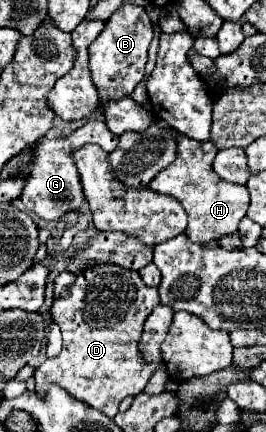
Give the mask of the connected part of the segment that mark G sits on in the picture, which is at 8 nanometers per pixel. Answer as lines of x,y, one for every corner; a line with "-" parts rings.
91,119
67,137
59,137
53,141
43,137
43,141
35,143
31,173
29,173
23,193
21,193
21,201
27,207
27,211
33,211
37,217
41,217
45,221
55,221
55,219
61,219
63,215
67,215
69,211
79,211
79,207
85,205
81,179
79,179
79,173
77,173
77,167
73,161
73,151
77,151
85,143
97,143
97,145
103,145
105,151
113,151
119,143
119,137
109,131
105,121

